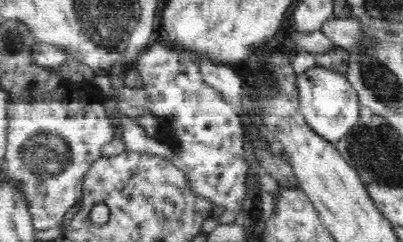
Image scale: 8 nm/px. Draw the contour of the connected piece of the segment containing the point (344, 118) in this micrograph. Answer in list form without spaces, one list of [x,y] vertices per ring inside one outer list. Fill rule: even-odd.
[[[315,66],[296,76],[295,86],[299,97],[299,111],[312,130],[334,144],[348,132],[354,131],[358,125],[360,102],[357,92],[345,75]]]

